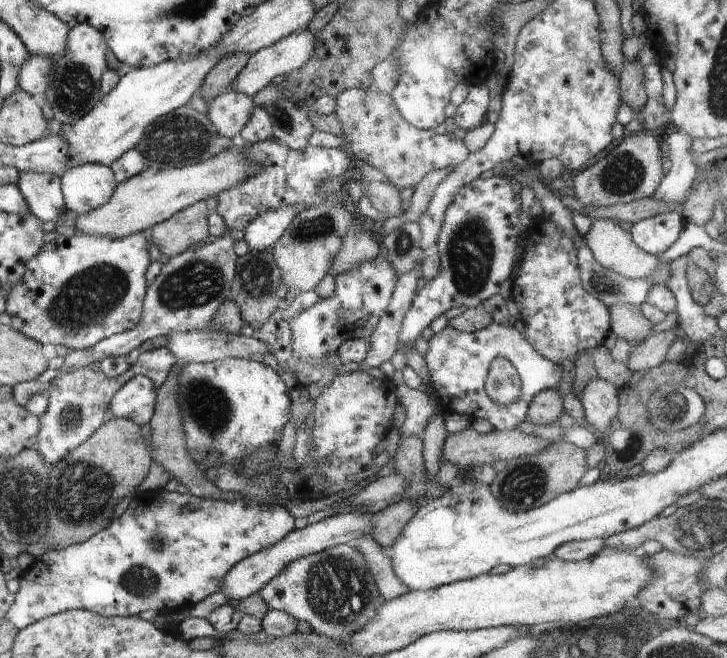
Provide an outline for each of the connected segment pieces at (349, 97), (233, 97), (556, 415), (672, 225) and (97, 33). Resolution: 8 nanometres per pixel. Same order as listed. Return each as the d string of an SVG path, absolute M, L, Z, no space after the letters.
M373 87L369 89L346 89L337 94L335 100L335 113L343 124L343 134L346 135L345 140L349 153L383 172L384 176L392 182L392 186L400 192L407 187L414 188L432 170L453 170L462 164L469 155L462 139L453 137L451 134L436 134L432 129L422 130L408 124L398 112L391 94L376 91Z
M235 90L218 94L208 102L207 116L220 136L234 138L248 124L255 108L253 98Z
M543 390L532 398L527 410L526 420L533 424L552 424L562 421L565 410L562 394L557 390Z
M681 211L662 212L632 224L629 232L644 252L660 256L679 239L685 223Z
M80 23L69 29L66 50L62 54L51 56L52 76L46 89L45 100L54 112L54 118L64 124L74 124L86 116L103 97L101 76L108 69L106 61L108 47L100 30L90 24Z

